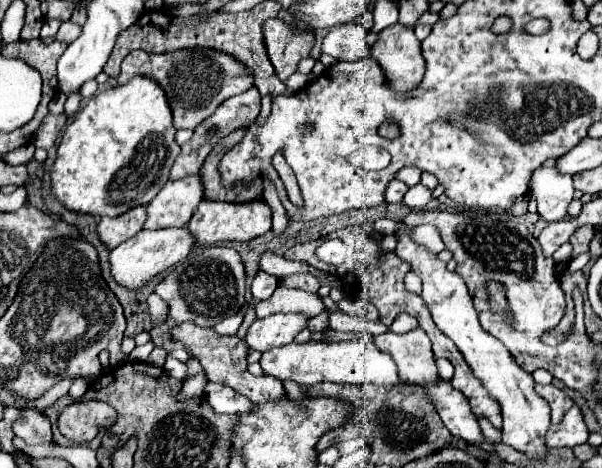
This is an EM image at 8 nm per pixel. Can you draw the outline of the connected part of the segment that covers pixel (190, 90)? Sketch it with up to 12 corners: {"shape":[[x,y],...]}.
{"shape":[[218,49],[134,51],[118,85],[152,77],[176,129],[196,129],[254,87]]}

